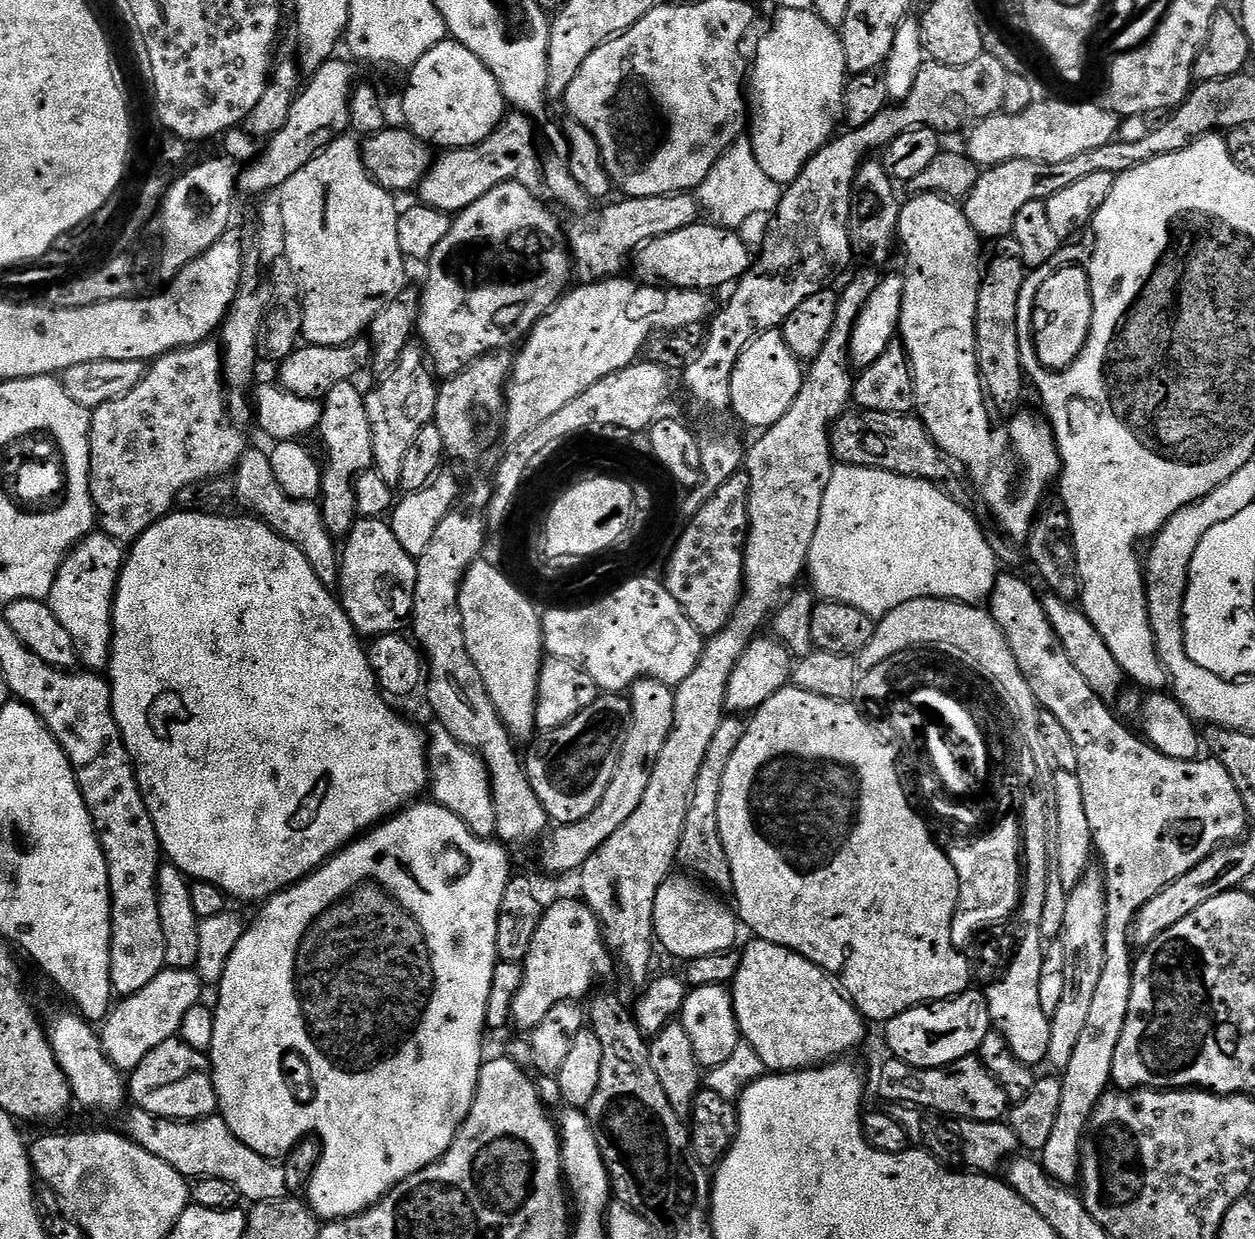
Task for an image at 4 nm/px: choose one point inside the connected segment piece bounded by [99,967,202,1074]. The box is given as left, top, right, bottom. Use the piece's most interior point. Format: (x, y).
(133, 1029)

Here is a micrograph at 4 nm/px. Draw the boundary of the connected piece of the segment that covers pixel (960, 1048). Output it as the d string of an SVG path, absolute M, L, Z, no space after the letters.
M969 990L953 996L951 1000L933 1000L931 1004L920 1004L916 1008L898 1014L883 1025L884 1040L893 1057L915 1068L946 1068L955 1060L979 1053L982 1038L992 1028L992 1019L988 1013L988 1003L983 991Z

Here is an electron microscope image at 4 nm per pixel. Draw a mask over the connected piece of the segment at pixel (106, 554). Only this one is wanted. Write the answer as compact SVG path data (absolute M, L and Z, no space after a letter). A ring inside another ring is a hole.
M93 532L64 560L47 598L58 622L71 634L79 663L97 674L105 673L111 665L113 602L125 559L123 547L117 541L104 533Z

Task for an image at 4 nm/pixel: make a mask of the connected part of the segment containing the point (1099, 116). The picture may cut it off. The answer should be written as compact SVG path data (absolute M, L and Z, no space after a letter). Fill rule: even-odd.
M1048 100L1045 104L1035 102L1028 109L1013 116L997 114L971 125L967 133L968 156L981 166L1005 164L1011 160L1037 160L1038 162L1066 162L1070 158L1078 158L1078 154L1086 154L1086 150L1098 150L1098 146L1106 146L1117 139L1121 117L1107 107L1099 108L1096 104L1067 104L1064 100Z

